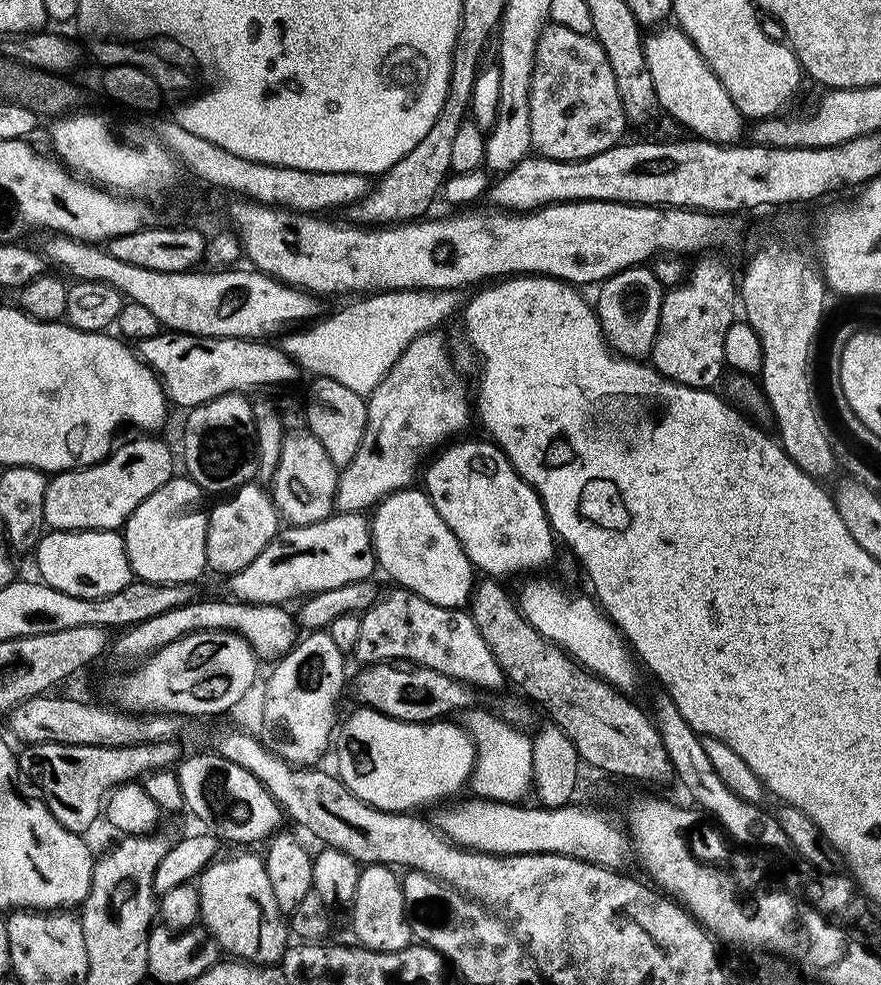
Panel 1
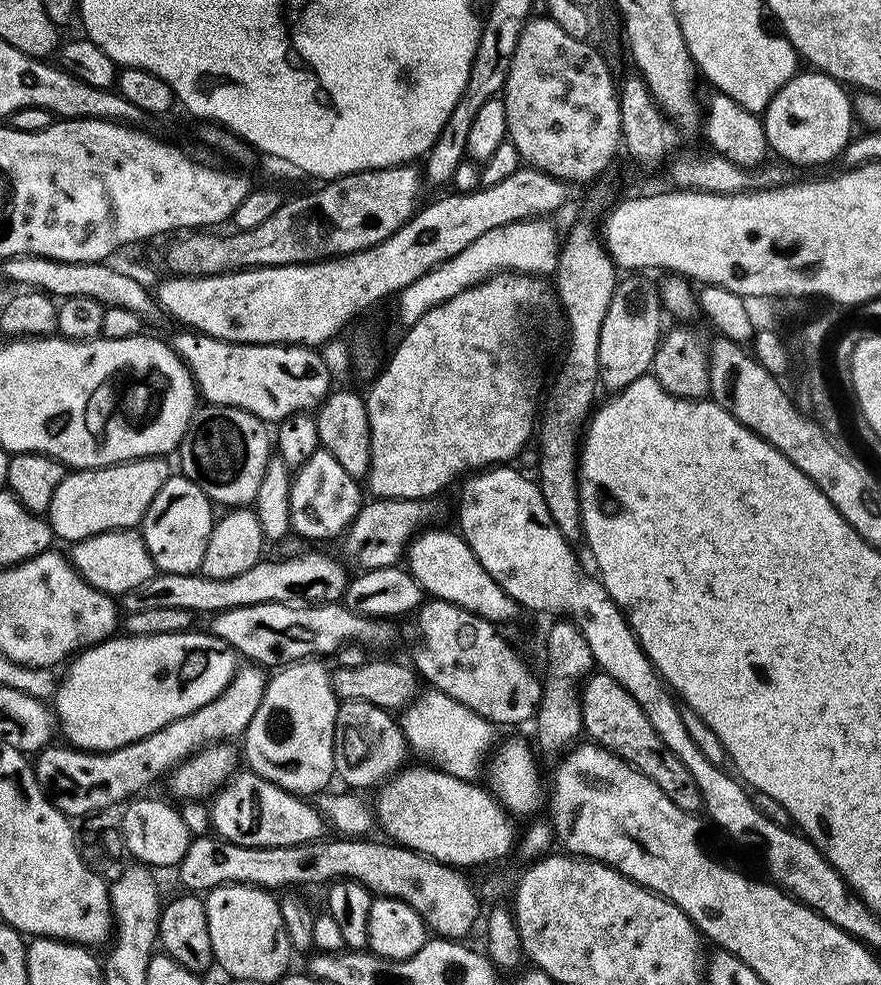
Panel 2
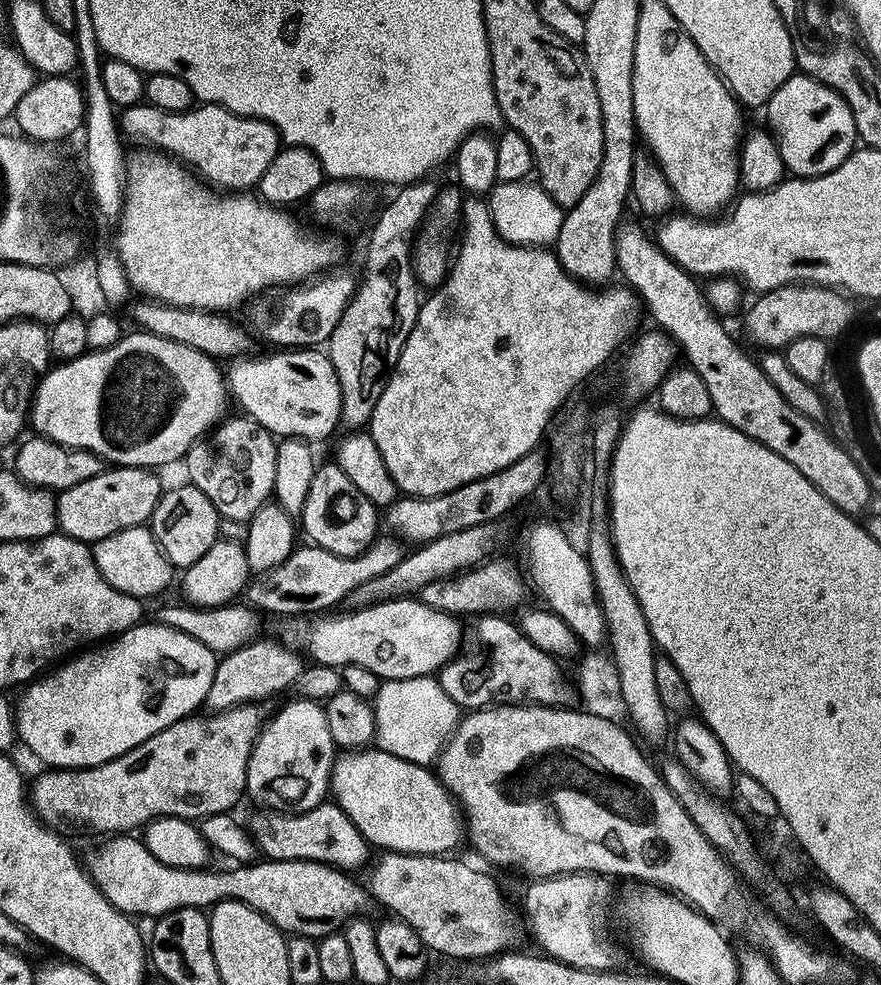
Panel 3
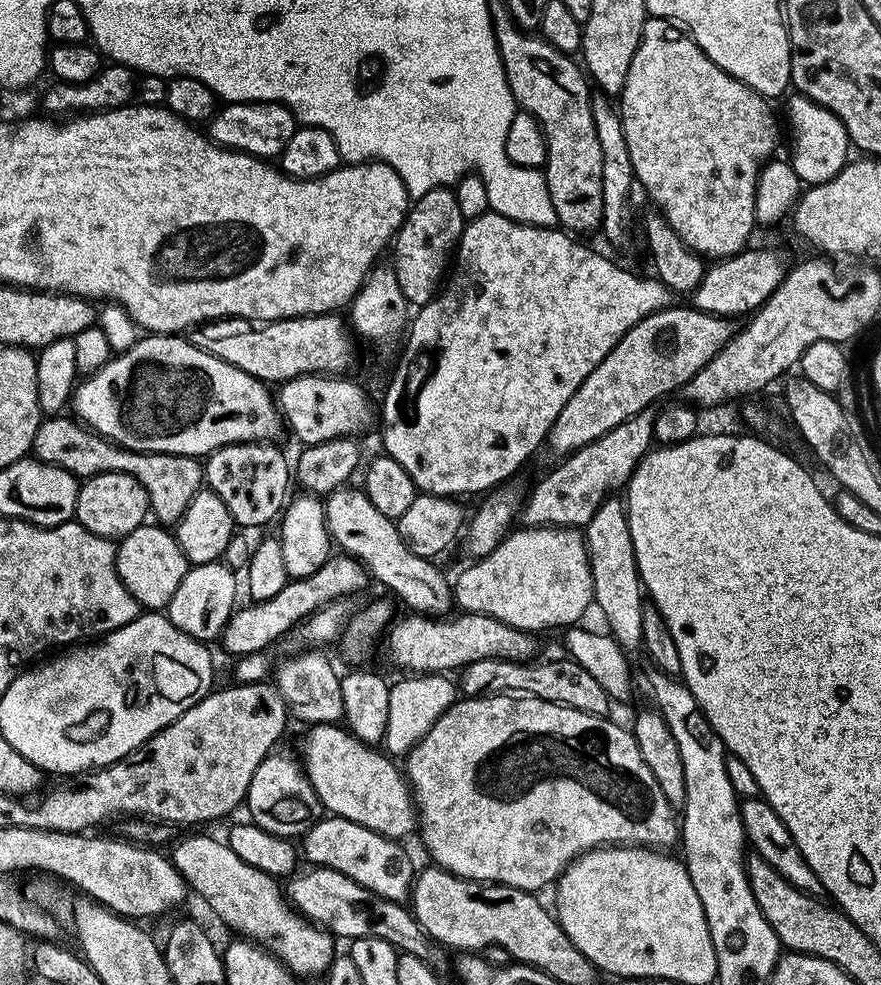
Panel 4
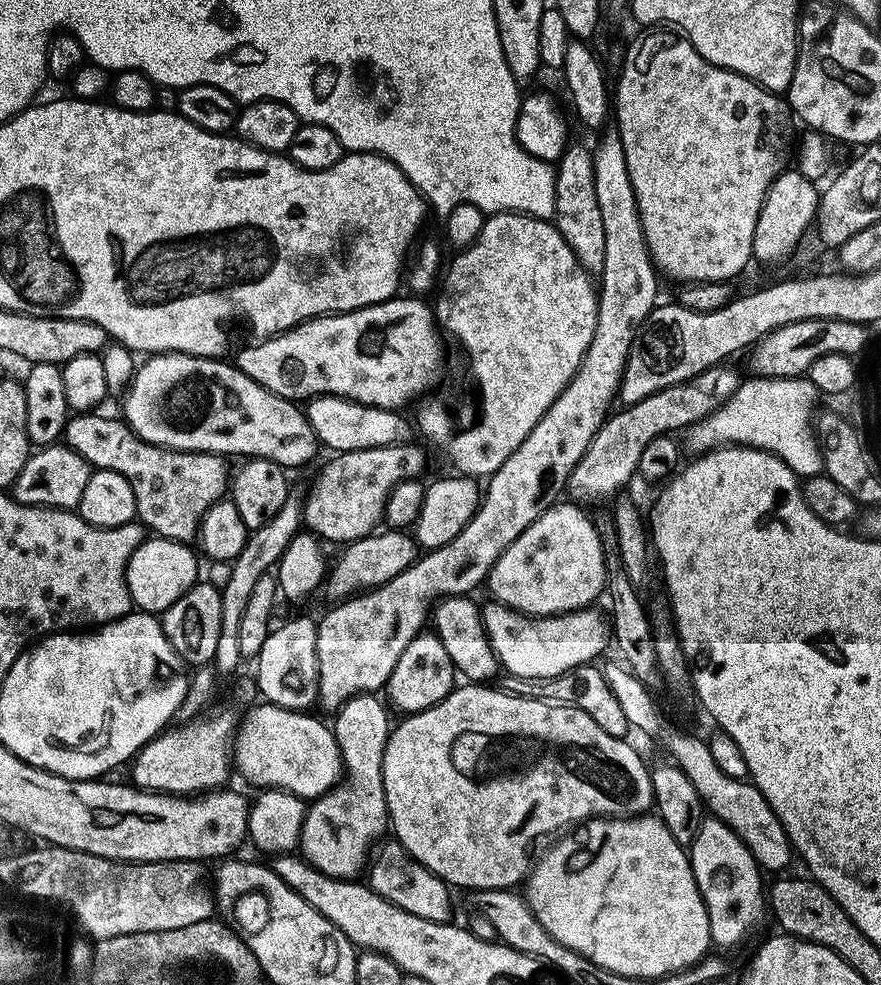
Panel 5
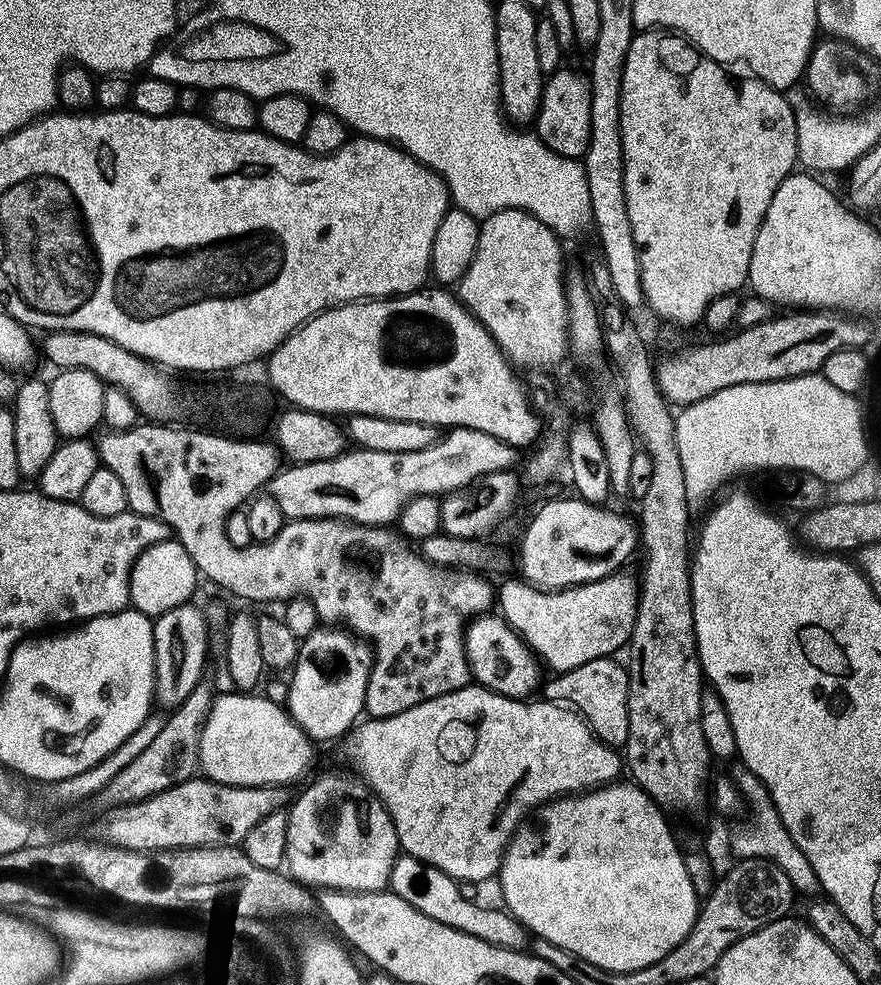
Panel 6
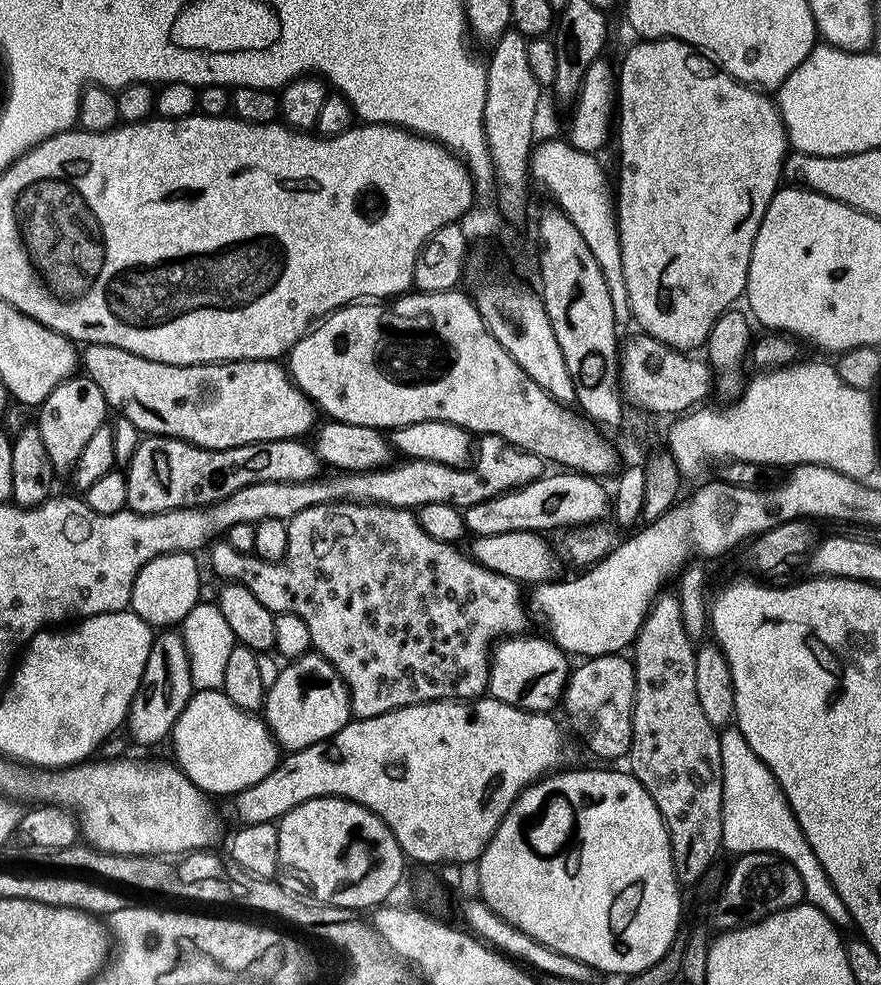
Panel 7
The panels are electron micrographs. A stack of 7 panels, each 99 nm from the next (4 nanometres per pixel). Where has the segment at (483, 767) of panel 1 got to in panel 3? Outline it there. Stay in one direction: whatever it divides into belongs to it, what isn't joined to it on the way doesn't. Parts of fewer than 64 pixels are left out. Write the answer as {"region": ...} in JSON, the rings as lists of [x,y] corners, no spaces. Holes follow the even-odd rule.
{"region":[[[435,675],[386,680],[374,695],[376,714],[375,747],[406,762],[435,765],[441,750],[462,719],[462,709],[442,690]]]}

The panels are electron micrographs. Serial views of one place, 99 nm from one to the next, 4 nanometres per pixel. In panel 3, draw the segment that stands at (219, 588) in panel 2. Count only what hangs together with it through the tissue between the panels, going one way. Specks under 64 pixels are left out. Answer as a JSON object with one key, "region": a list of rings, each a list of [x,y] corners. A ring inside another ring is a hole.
{"region":[[[383,538],[377,539],[360,556],[339,556],[330,554],[330,550],[307,547],[297,547],[290,558],[286,558],[286,562],[274,566],[269,572],[259,573],[246,589],[247,603],[266,614],[277,612],[280,618],[296,618],[308,614],[304,612],[324,614],[333,609],[330,607],[334,604],[346,600],[355,588],[362,586],[362,582],[370,582],[370,578],[396,571],[406,555],[406,548],[398,541]]]}

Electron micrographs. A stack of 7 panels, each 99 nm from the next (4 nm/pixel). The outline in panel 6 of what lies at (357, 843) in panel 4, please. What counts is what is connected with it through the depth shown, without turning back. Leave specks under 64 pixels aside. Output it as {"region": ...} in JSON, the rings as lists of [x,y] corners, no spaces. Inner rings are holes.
{"region":[[[407,854],[398,856],[393,864],[388,886],[403,901],[436,922],[442,922],[443,925],[450,926],[452,929],[462,930],[471,937],[481,938],[484,942],[502,946],[504,949],[523,951],[527,947],[525,945],[526,938],[528,939],[527,929],[520,921],[514,919],[510,912],[498,906],[488,908],[476,904],[462,895],[461,885],[452,876],[446,875],[436,867],[430,867],[413,856]]]}

